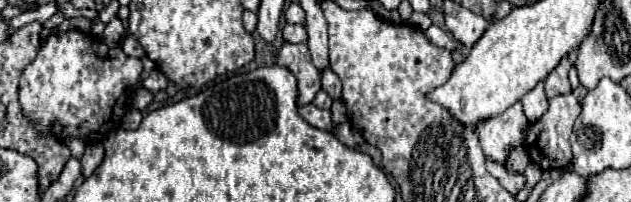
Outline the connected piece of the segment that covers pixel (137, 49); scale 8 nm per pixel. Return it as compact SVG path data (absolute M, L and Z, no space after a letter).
M127 37L125 39L125 43L123 43L123 51L125 51L125 55L129 55L129 57L137 57L137 59L143 59L145 57L145 53L143 53L143 49L141 49L141 45L135 41L135 37Z

